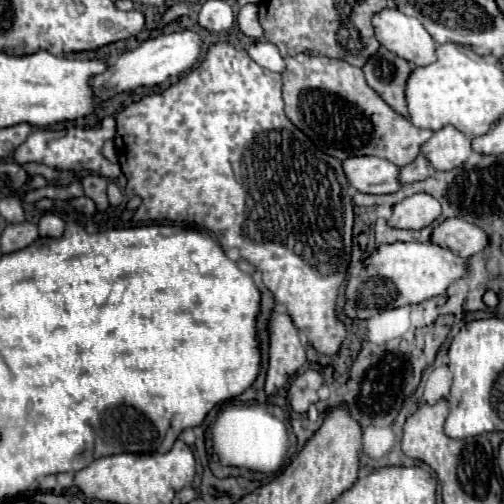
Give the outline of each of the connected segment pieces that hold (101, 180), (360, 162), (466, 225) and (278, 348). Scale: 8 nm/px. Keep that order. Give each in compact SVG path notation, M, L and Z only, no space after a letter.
M86 174L80 178L80 182L84 188L84 194L96 202L98 210L106 210L108 208L108 198L106 198L108 180L98 174Z
M352 156L344 160L348 182L364 194L392 194L400 188L400 168L378 156Z
M446 218L444 222L440 222L432 230L430 240L442 248L458 252L458 256L462 258L470 258L482 252L488 244L488 238L480 226L458 218Z
M276 308L270 314L268 322L268 370L266 370L266 394L278 392L292 374L296 374L304 362L306 352L300 342L298 330L292 324L292 318Z

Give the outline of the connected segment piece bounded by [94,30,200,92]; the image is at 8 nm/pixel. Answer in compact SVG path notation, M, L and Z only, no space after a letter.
M184 30L174 34L162 34L158 38L150 38L142 42L136 50L128 50L120 54L120 58L102 72L102 76L94 76L94 90L116 90L116 92L130 92L142 86L158 86L166 82L170 76L180 76L188 72L200 56L200 36Z

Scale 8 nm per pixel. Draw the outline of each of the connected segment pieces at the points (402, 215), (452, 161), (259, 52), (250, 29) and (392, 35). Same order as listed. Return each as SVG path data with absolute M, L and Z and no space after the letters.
M414 194L394 204L388 224L392 228L426 228L440 216L440 204L430 194Z
M444 126L436 130L426 144L422 144L420 154L434 170L452 170L462 166L470 152L470 138L452 126Z
M256 40L250 48L250 58L272 72L284 72L284 58L280 56L278 48L268 40Z
M256 4L242 6L240 16L238 16L238 24L240 24L240 30L246 36L250 36L250 38L262 38L262 26L258 22L258 8L256 8Z
M384 8L372 16L372 26L380 46L410 64L426 66L436 60L434 40L416 18L410 18L396 8Z

